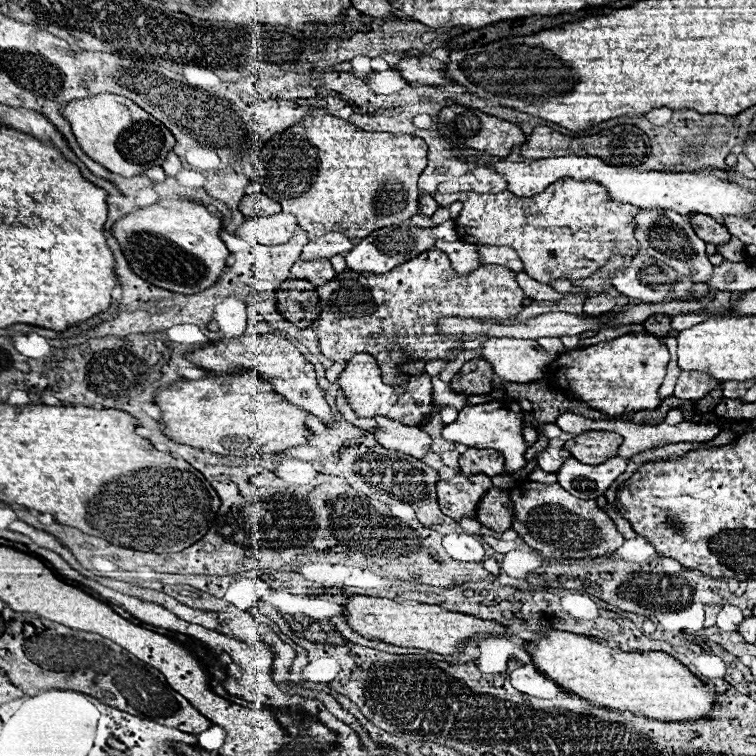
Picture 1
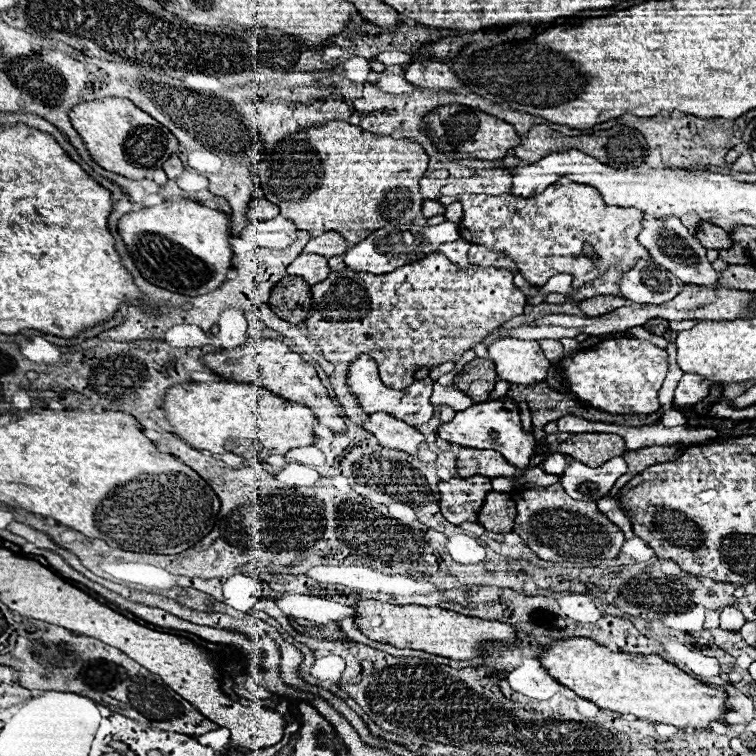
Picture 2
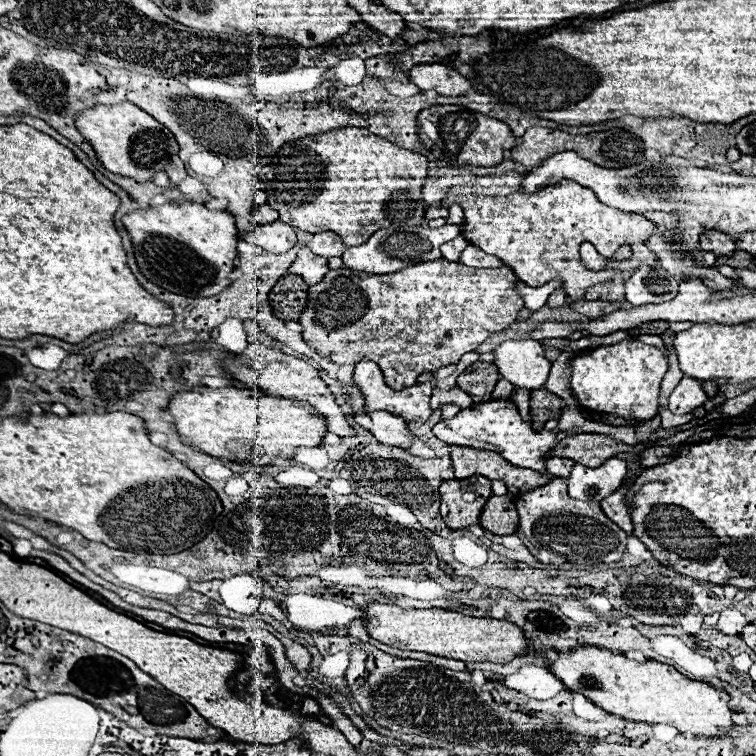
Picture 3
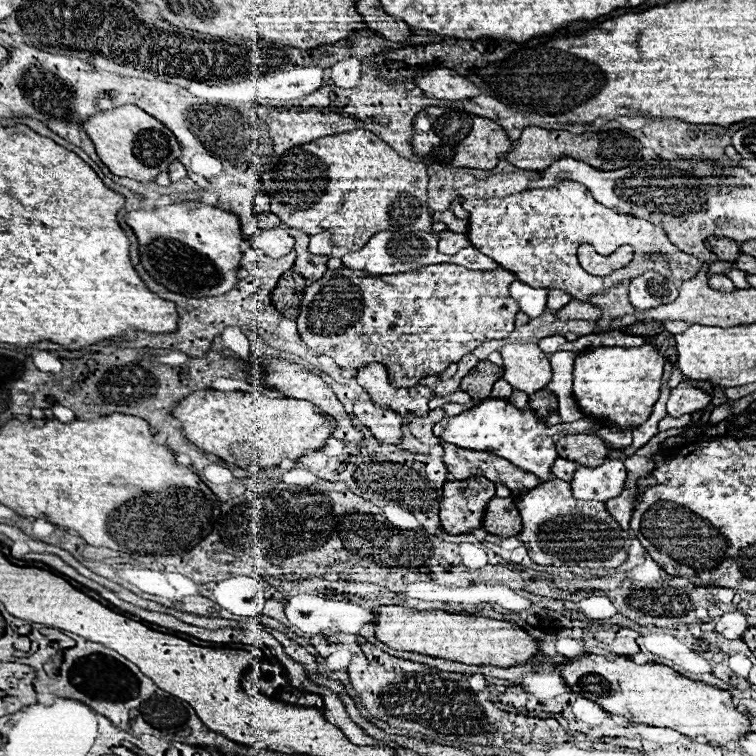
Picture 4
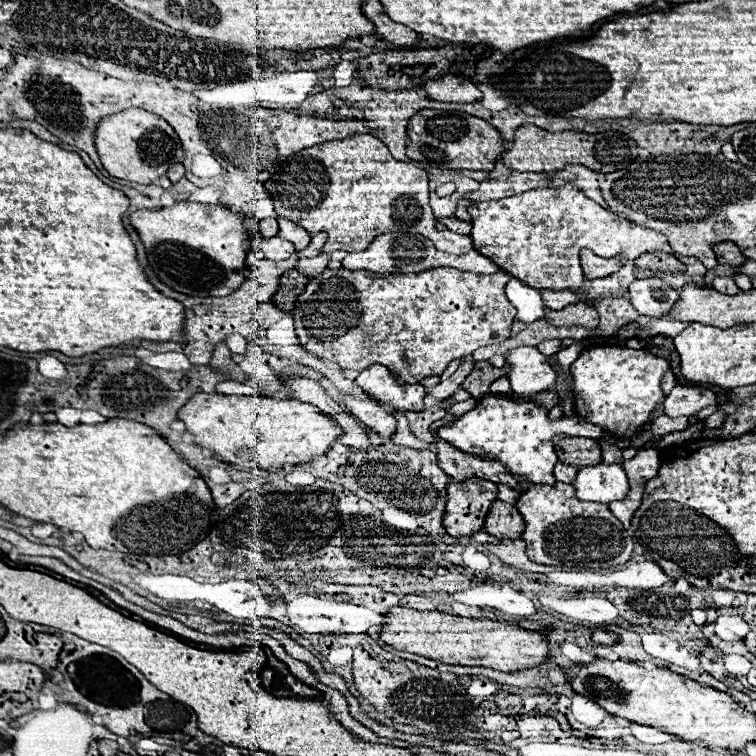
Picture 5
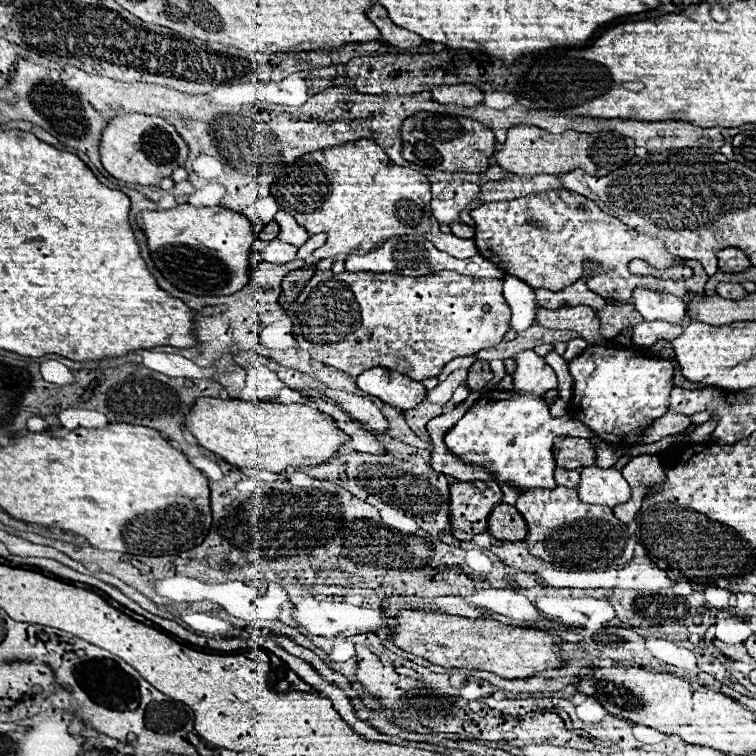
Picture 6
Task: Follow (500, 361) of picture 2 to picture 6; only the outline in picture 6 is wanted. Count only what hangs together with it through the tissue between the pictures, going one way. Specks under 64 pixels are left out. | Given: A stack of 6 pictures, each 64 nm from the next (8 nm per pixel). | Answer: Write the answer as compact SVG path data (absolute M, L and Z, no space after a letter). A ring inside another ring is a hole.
M534 350L530 352L518 352L516 358L516 372L514 378L514 390L516 392L530 392L536 396L544 396L548 390L558 388L558 380L554 370L544 362L542 356L536 356Z

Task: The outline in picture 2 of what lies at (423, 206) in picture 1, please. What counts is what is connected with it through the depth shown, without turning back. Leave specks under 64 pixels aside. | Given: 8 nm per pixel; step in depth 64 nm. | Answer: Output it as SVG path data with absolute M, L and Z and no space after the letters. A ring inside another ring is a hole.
M424 200L424 208L422 208L424 216L426 218L432 218L432 216L438 216L438 214L444 214L446 208L440 204L440 202L434 202L434 200Z

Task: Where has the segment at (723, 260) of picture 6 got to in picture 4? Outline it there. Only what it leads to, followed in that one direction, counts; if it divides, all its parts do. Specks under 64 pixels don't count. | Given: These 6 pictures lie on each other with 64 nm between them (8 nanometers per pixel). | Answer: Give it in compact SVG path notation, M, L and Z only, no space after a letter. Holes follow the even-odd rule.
M708 238L706 246L718 256L718 260L726 260L726 262L736 262L738 256L742 254L738 244L730 238Z

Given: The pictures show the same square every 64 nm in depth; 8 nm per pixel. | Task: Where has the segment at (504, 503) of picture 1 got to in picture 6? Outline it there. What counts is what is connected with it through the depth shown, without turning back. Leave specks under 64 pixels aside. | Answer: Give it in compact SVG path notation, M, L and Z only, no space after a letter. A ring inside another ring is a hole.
M500 504L488 518L488 534L498 540L524 540L528 534L528 524L514 506Z

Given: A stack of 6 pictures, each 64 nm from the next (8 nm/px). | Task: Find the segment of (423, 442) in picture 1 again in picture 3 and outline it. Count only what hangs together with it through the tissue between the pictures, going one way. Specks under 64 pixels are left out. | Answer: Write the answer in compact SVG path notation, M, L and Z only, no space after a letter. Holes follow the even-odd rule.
M364 406L360 412L356 412L354 420L362 428L372 432L376 436L376 440L382 442L382 444L408 448L414 440L414 436L406 428L406 422L396 414L390 414L390 412L384 412L384 410L368 410Z

